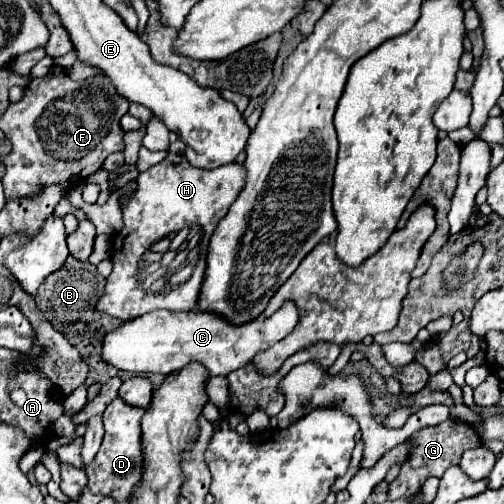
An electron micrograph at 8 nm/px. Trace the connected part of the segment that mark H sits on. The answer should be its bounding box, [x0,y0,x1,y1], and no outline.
[98,157,242,321]

